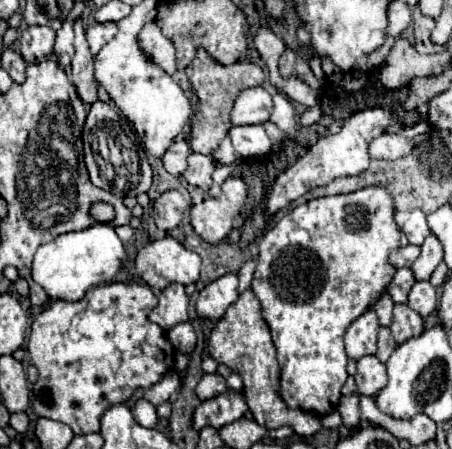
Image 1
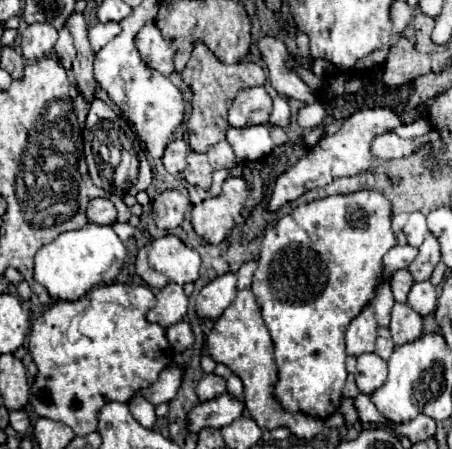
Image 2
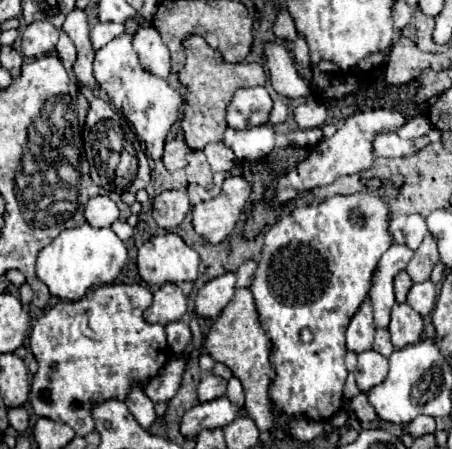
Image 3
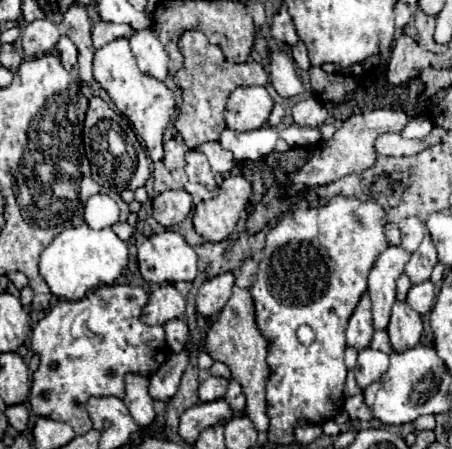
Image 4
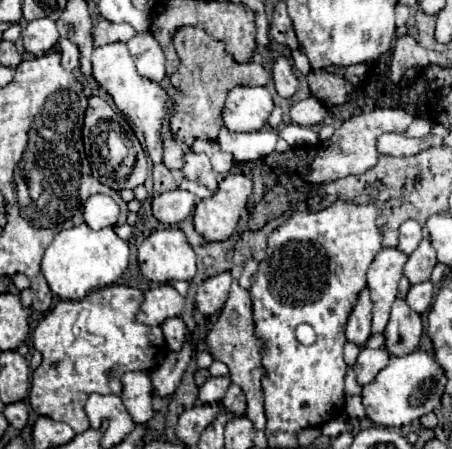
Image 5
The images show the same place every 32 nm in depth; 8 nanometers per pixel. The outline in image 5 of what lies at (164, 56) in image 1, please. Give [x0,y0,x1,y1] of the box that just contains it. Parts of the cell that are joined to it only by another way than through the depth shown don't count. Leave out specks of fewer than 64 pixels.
[128,32,166,82]

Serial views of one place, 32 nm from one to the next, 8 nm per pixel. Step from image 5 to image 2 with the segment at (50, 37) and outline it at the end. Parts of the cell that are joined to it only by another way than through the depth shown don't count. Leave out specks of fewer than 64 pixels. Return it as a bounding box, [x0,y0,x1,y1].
[22,22,58,62]

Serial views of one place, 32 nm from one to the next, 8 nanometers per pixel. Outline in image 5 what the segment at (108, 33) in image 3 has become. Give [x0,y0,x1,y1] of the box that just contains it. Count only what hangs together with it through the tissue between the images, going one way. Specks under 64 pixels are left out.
[92,20,136,46]

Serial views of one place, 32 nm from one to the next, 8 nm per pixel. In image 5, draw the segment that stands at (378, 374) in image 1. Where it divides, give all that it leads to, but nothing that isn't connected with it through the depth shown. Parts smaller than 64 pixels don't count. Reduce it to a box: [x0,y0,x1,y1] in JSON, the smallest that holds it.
[354,348,390,386]

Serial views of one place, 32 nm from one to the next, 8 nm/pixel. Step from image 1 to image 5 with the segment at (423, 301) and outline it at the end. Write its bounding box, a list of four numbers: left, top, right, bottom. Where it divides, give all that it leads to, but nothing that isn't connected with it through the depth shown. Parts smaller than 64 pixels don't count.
[406,280,434,314]

